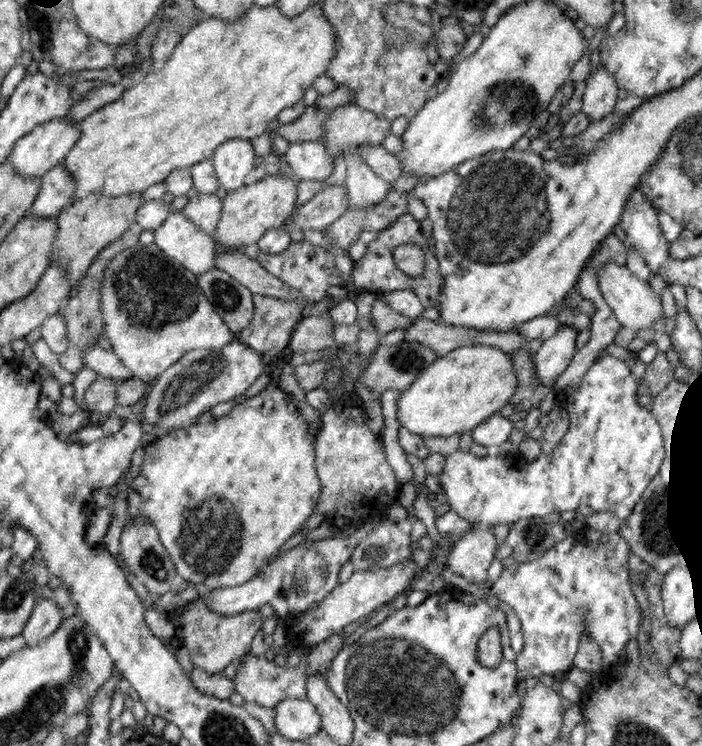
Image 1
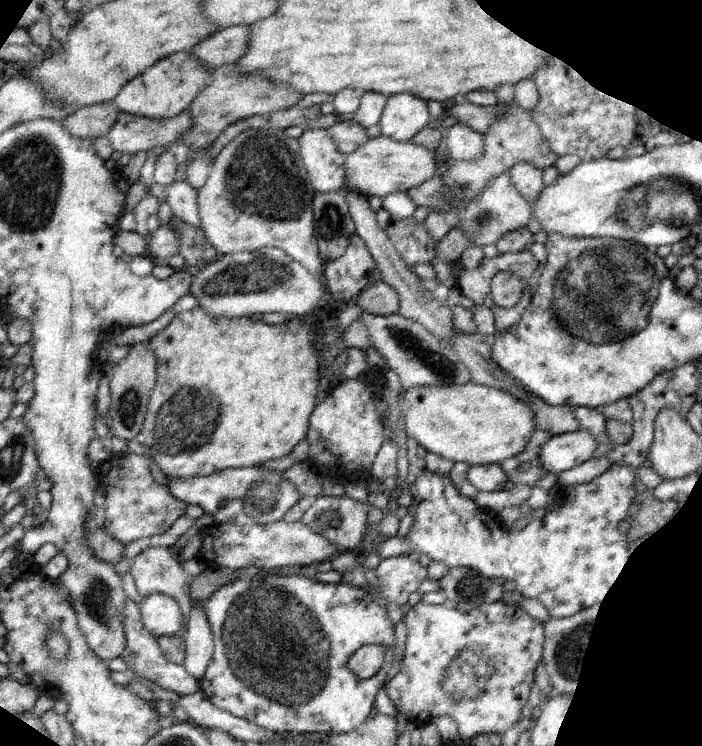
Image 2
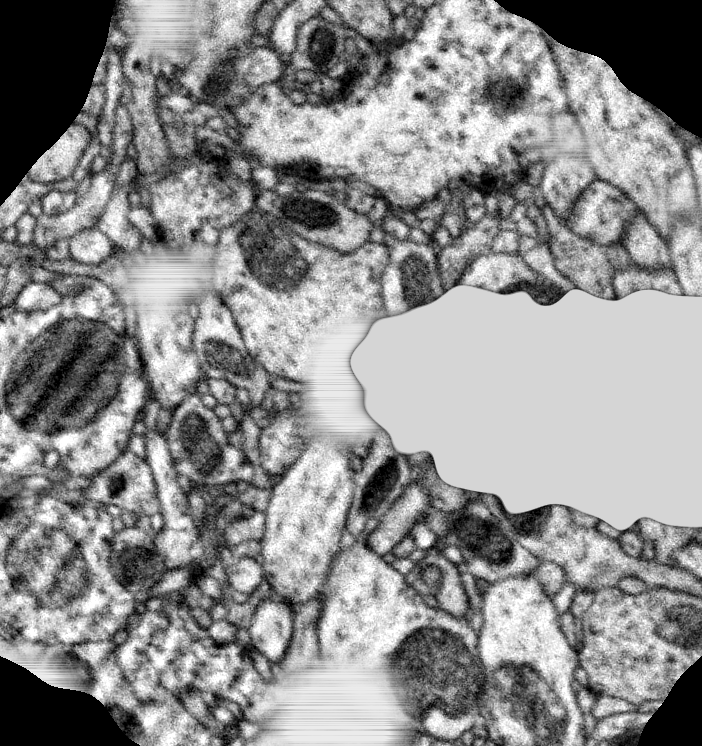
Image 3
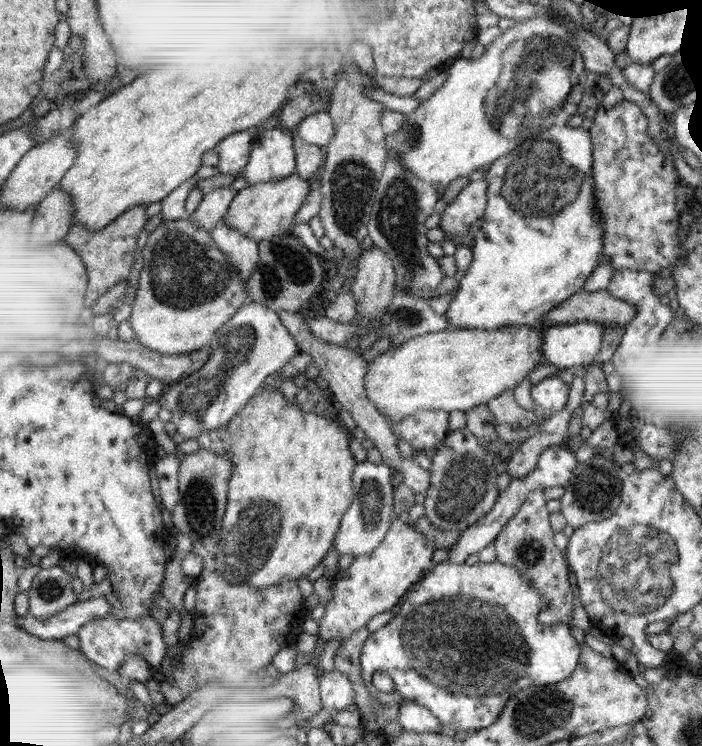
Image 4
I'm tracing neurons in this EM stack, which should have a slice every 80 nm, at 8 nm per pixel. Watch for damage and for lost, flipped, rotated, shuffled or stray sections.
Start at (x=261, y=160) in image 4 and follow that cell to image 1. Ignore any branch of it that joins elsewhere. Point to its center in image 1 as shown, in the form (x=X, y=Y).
(x=234, y=161)

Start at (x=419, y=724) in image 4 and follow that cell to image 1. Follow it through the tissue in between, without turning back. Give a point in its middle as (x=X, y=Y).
(x=335, y=718)

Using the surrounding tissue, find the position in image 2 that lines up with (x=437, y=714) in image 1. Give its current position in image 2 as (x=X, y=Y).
(x=289, y=687)

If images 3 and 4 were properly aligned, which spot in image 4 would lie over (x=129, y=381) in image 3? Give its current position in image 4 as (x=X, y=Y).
(x=436, y=589)

